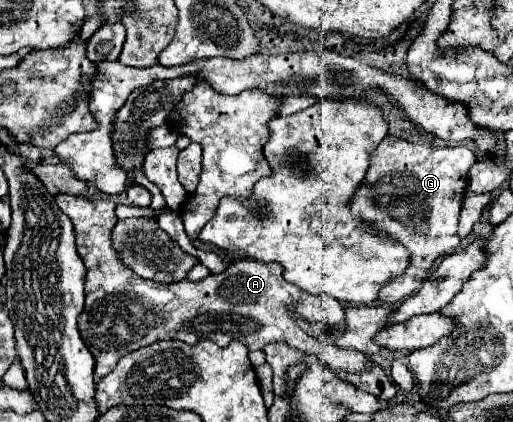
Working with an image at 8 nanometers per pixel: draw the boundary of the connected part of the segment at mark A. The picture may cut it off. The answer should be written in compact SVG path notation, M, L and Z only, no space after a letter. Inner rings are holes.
M57 194L55 202L73 222L77 254L87 270L85 308L79 316L79 332L97 360L95 372L99 376L109 374L119 358L123 358L127 352L171 336L187 344L195 344L197 340L207 338L217 346L227 346L231 340L239 340L249 350L261 350L265 344L281 340L297 350L319 356L331 370L361 370L365 366L367 360L363 354L355 350L341 350L303 332L297 326L297 322L287 314L287 308L295 308L297 314L309 322L327 320L331 332L339 332L343 328L345 310L343 304L331 296L313 296L287 282L283 278L283 266L277 262L265 264L255 260L239 260L229 264L225 272L209 274L199 282L181 280L175 286L157 284L131 274L131 270L119 262L111 246L111 230L117 222L113 200L87 200L71 194ZM135 292L161 292L163 304L143 304ZM169 292L175 292L177 296L189 296L189 302L171 298ZM91 342L99 342L99 346Z

